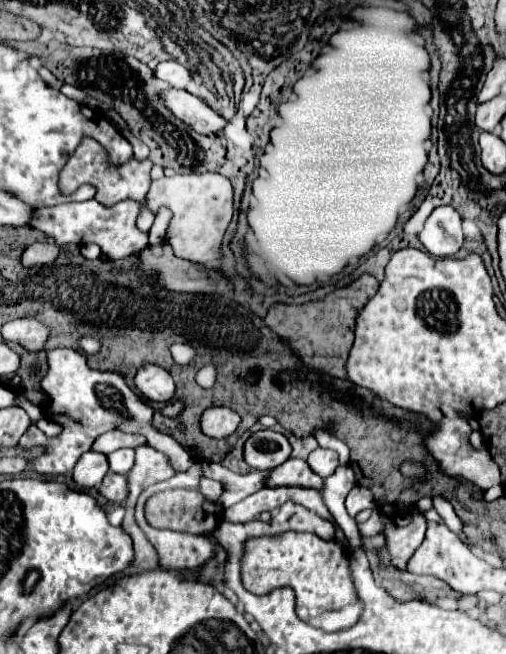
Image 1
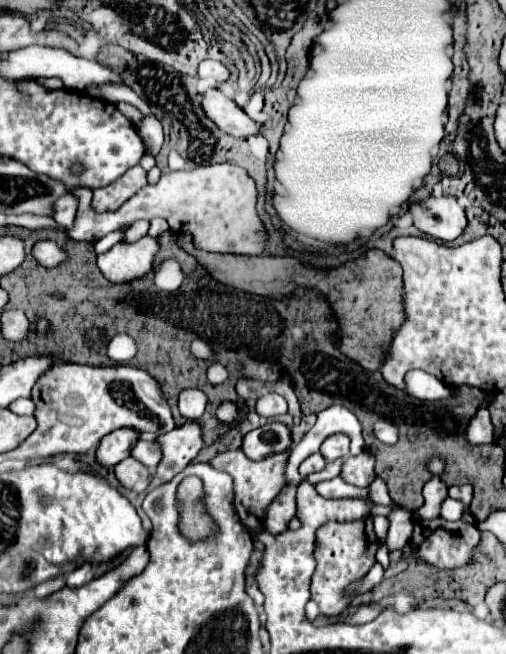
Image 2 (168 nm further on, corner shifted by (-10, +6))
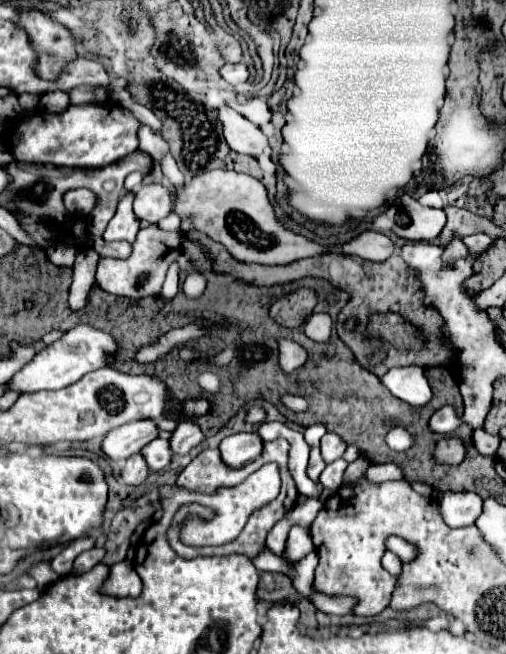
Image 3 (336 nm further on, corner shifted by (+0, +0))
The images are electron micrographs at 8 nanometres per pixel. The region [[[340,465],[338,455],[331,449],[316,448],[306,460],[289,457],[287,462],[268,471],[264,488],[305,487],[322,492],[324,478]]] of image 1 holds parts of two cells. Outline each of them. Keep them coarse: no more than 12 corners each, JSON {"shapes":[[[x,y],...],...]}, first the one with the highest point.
{"shapes":[[[316,448],[306,458],[311,470],[327,478],[340,465],[331,449]],[[289,457],[268,471],[264,488],[322,492],[324,478],[306,460]]]}

